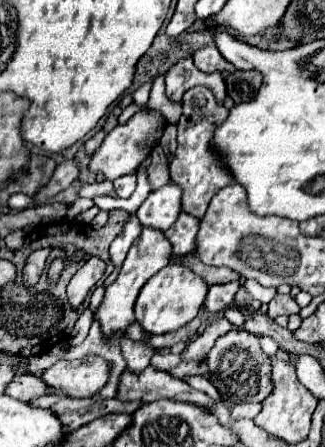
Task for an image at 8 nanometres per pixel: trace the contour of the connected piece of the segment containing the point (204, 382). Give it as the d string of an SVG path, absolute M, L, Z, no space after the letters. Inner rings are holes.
M194 375L194 377L186 377L186 381L188 381L194 389L200 389L200 391L204 391L206 395L210 395L214 401L222 401L222 395L214 389L214 385L212 385L206 377L198 377L198 375Z

